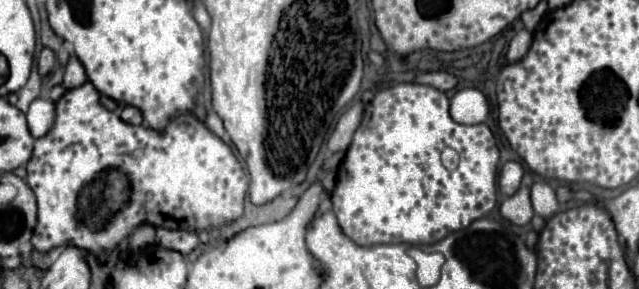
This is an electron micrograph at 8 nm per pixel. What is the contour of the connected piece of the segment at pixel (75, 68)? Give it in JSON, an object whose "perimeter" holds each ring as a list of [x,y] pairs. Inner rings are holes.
{"perimeter":[[[71,56],[69,58],[69,64],[65,66],[65,78],[63,78],[63,88],[65,90],[73,90],[73,88],[79,88],[87,82],[87,76],[85,76],[85,70],[81,66],[81,62]]]}

